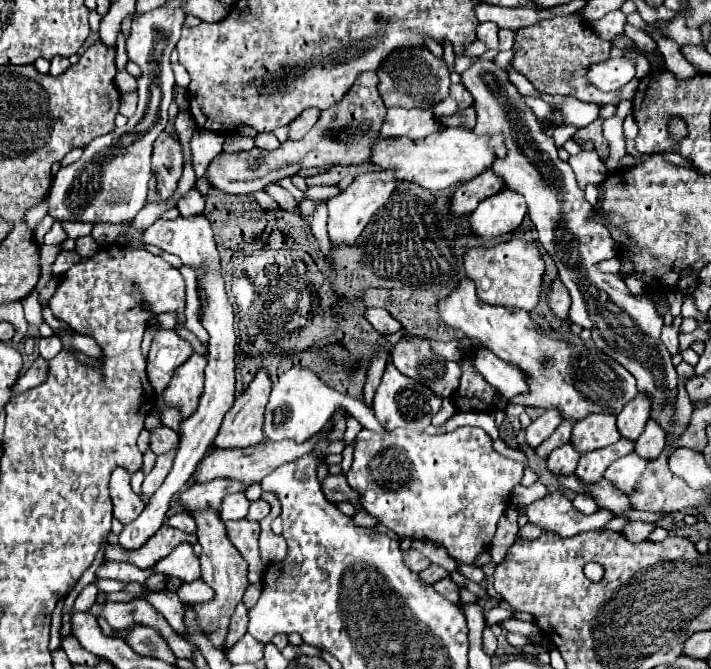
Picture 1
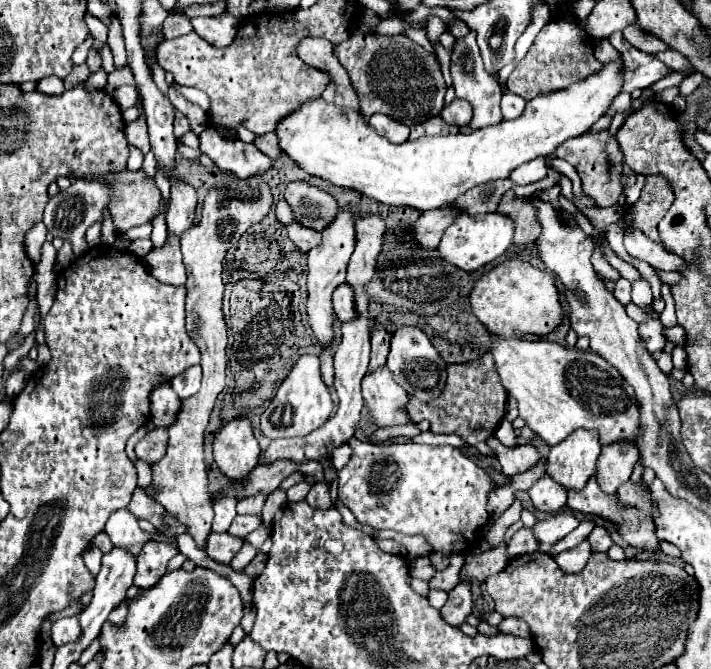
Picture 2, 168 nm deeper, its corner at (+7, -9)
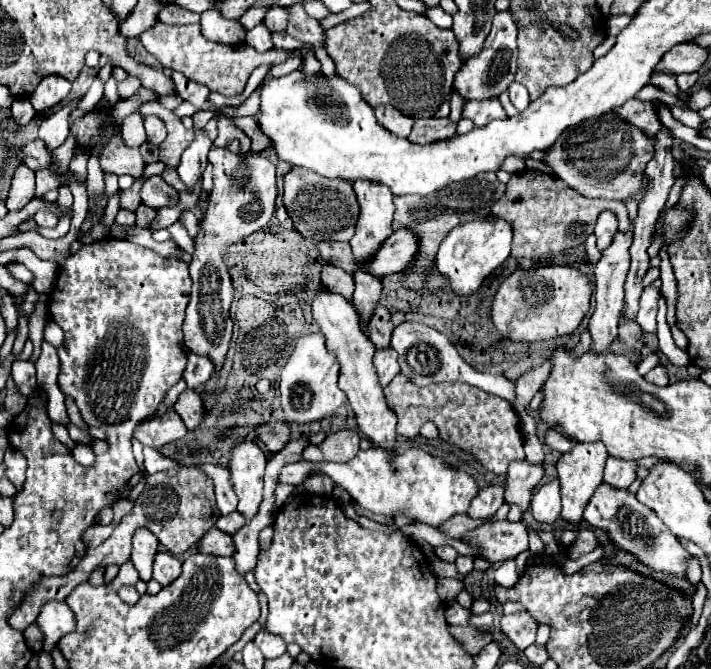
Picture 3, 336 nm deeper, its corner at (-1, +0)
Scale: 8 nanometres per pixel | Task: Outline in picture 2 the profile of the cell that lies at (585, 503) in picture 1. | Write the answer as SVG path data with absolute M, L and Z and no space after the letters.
M562 511L562 513L548 517L546 521L538 521L534 527L536 527L536 539L540 541L540 551L550 553L552 543L566 537L570 531L574 531L578 523L580 519L576 519L574 513L570 511Z

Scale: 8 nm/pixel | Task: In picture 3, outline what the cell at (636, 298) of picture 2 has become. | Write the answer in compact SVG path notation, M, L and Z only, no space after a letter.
M660 298L658 302L658 342L660 342L660 350L662 354L670 360L670 364L674 366L688 366L690 358L686 356L684 350L680 350L670 334L670 326L666 322L666 302L664 298Z

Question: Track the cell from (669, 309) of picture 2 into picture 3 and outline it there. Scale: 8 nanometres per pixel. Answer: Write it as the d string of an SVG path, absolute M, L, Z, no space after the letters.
M524 170L512 174L506 184L506 194L492 206L492 216L510 222L514 232L514 258L540 258L548 252L564 252L584 244L586 238L594 232L596 218L602 210L612 210L616 214L619 231L626 232L630 228L628 210L622 202L582 198L578 192L574 192L552 174Z

